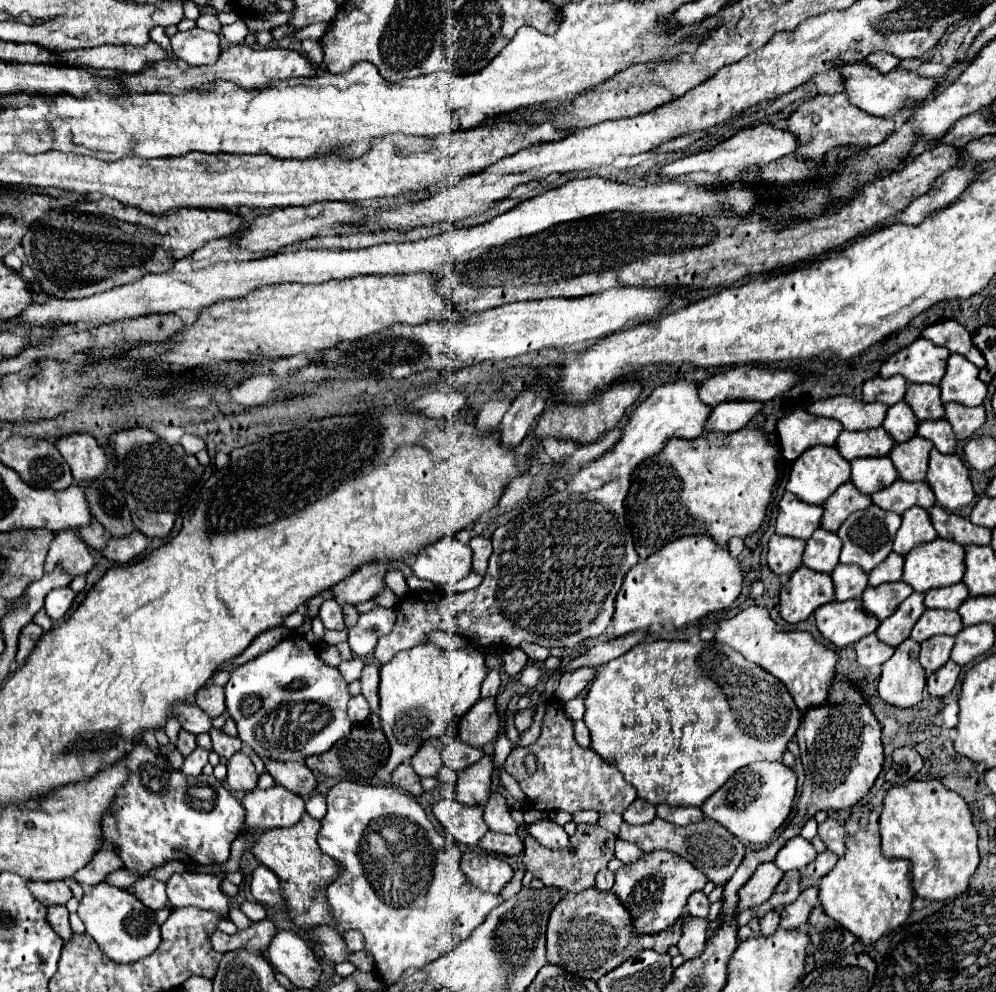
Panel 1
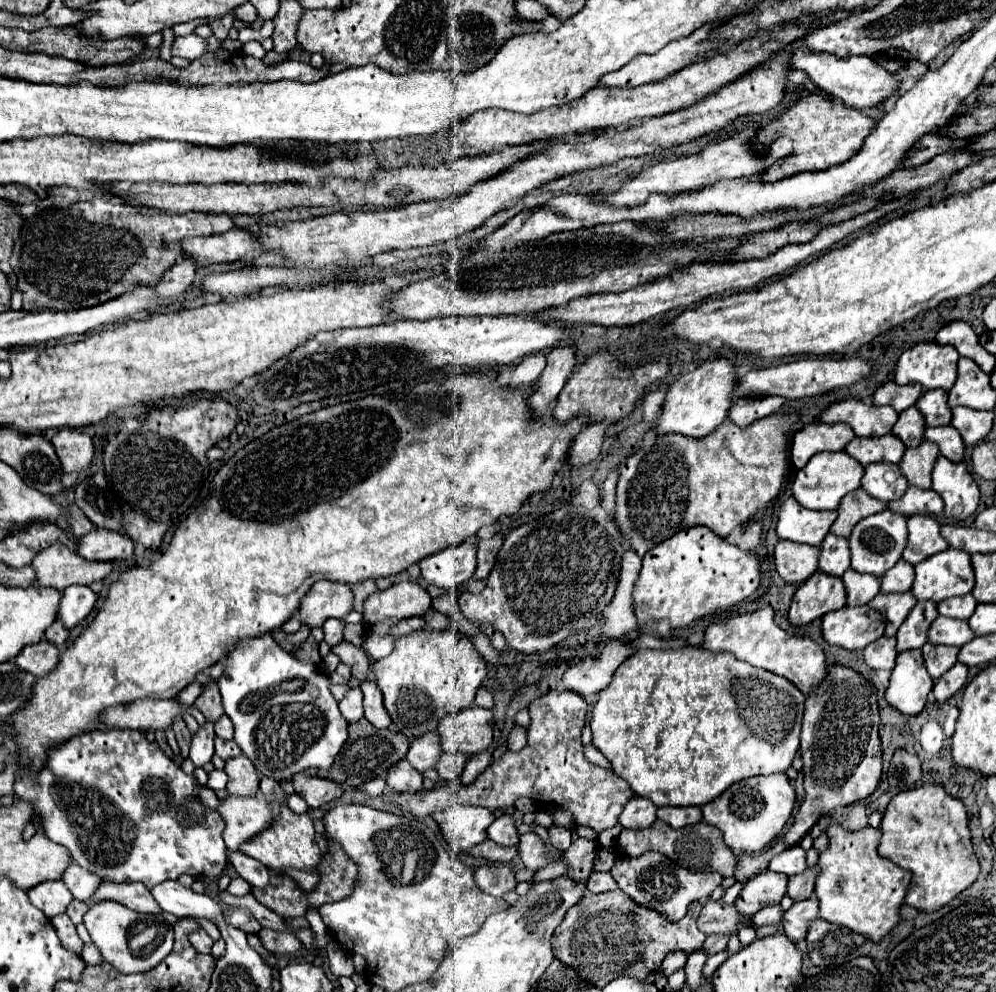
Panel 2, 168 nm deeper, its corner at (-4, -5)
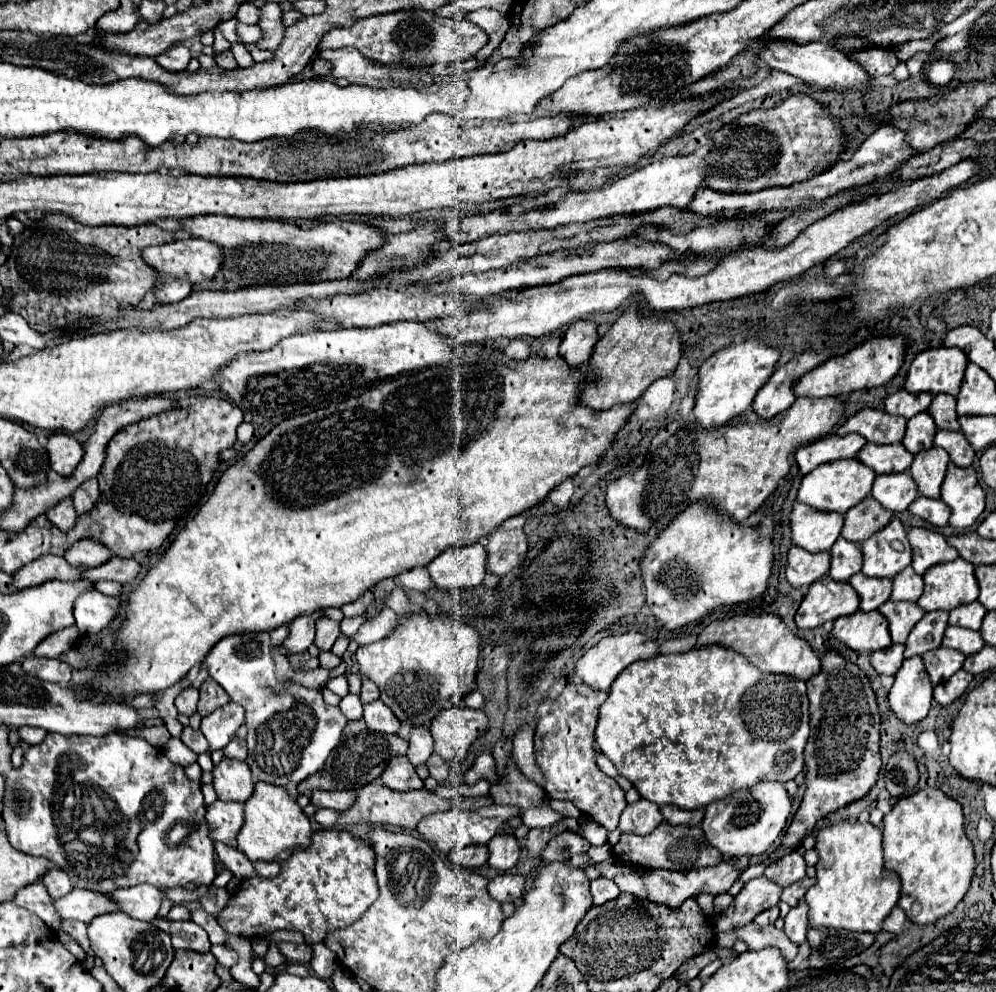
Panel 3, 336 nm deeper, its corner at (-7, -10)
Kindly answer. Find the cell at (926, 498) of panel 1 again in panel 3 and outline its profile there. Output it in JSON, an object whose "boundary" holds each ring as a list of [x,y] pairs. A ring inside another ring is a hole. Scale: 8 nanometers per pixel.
{"boundary":[[[918,496],[908,510],[914,516],[920,516],[922,520],[926,520],[932,526],[946,526],[948,518],[950,518],[950,508],[942,502],[942,500],[932,500],[926,496]]]}

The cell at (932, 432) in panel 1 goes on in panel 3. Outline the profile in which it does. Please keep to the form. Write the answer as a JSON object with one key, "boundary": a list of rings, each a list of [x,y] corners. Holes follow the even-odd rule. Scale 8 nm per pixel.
{"boundary":[[[938,430],[936,446],[944,448],[950,456],[950,460],[960,466],[960,468],[968,468],[974,460],[974,448],[968,444],[968,440],[964,438],[962,432],[952,432],[952,430]]]}

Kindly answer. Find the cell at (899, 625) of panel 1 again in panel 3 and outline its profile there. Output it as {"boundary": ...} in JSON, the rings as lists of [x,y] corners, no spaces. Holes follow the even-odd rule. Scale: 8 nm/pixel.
{"boundary":[[[926,612],[924,618],[914,626],[906,640],[906,658],[922,656],[928,650],[936,650],[944,638],[948,626],[948,612]]]}

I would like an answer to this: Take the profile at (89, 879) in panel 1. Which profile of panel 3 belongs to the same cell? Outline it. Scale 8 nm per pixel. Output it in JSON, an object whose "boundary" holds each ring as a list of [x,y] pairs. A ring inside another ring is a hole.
{"boundary":[[[56,866],[48,868],[48,872],[40,878],[40,882],[44,882],[44,886],[52,898],[62,898],[64,894],[68,894],[72,890],[66,872],[58,870]]]}

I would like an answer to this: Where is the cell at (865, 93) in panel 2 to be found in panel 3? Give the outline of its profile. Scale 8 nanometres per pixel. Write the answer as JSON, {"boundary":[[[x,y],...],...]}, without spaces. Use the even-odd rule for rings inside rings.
{"boundary":[[[768,40],[760,46],[760,60],[764,60],[770,68],[792,74],[806,84],[820,86],[820,88],[852,88],[852,90],[866,90],[870,88],[868,82],[868,72],[858,64],[848,60],[844,52],[838,48],[824,44],[824,42],[806,42],[806,44],[796,44],[790,40]]]}

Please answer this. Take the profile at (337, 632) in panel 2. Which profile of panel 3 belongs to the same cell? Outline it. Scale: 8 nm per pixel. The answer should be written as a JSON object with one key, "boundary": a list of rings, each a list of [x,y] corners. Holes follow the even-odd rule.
{"boundary":[[[322,616],[316,622],[316,638],[314,644],[318,646],[318,650],[330,650],[332,644],[336,642],[336,638],[340,636],[340,624]]]}

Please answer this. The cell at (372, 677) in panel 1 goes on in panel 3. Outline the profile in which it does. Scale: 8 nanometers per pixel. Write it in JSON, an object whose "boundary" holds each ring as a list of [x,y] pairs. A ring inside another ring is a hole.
{"boundary":[[[380,700],[364,704],[364,722],[368,730],[380,732],[380,734],[396,734],[400,728],[398,718],[394,718],[392,710]]]}

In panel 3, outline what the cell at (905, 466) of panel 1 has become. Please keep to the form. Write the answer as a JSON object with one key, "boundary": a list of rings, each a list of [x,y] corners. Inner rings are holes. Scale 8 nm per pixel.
{"boundary":[[[938,446],[918,452],[914,456],[910,472],[912,472],[922,496],[940,498],[940,486],[942,486],[942,480],[946,474],[946,466],[948,466],[948,454],[946,454],[946,450],[942,450]]]}

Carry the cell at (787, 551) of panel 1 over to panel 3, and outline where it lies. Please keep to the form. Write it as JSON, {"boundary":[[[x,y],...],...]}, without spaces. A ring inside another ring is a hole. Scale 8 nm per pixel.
{"boundary":[[[792,546],[788,552],[786,578],[794,588],[806,588],[812,582],[820,580],[830,568],[830,552],[806,552],[798,546]]]}

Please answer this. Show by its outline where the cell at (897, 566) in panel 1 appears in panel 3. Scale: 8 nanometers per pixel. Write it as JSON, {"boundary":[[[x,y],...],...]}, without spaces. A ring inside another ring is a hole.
{"boundary":[[[908,566],[894,578],[894,588],[892,588],[890,598],[892,600],[912,600],[912,602],[916,602],[922,596],[922,590],[924,590],[922,576],[914,574],[914,570]]]}

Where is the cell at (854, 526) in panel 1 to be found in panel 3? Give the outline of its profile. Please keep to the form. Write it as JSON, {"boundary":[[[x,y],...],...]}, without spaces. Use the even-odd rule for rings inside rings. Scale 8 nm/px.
{"boundary":[[[898,518],[890,520],[886,528],[870,536],[860,544],[864,554],[862,572],[866,576],[876,578],[894,578],[912,562],[912,548],[906,540],[906,530]],[[900,540],[904,544],[904,552],[896,552],[890,542]]]}

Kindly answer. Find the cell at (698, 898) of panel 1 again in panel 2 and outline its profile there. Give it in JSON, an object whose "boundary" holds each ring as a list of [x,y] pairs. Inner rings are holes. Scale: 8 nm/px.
{"boundary":[[[707,899],[703,903],[701,915],[697,919],[697,927],[705,935],[713,935],[713,933],[727,933],[727,935],[731,935],[737,929],[739,919],[741,919],[741,915],[737,913],[737,909],[733,905]]]}

